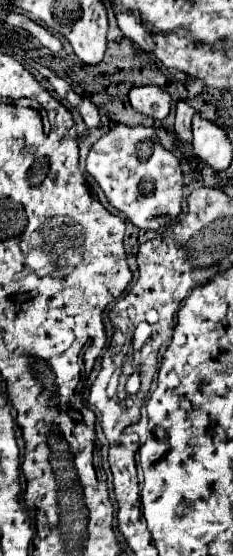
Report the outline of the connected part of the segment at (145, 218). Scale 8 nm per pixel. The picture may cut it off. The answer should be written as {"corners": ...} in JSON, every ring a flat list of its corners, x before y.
{"corners":[[115,126,107,134,103,134,93,146,87,156,87,172,97,180,101,190,105,192,109,204,123,212,133,226,145,228,145,230,159,230,161,226,175,222,175,218,181,212,181,196,183,196,183,172,177,156,167,152,157,140,155,140,155,130,145,128,145,126]]}

